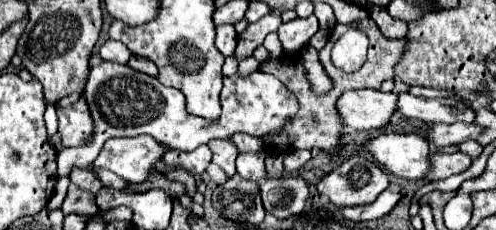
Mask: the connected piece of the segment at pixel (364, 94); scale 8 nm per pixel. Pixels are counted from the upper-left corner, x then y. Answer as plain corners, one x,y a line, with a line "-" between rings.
358,89
340,95
336,109
344,125
358,131
378,131
390,123
396,109
396,93
378,89

